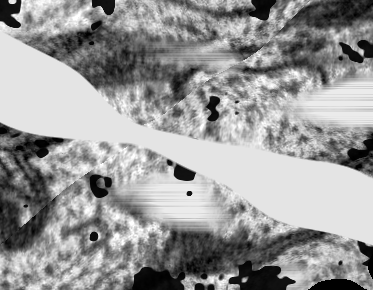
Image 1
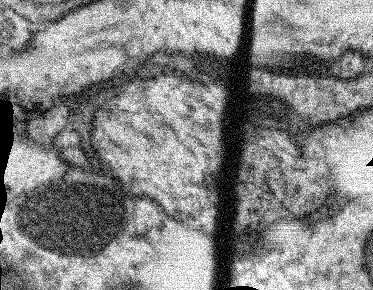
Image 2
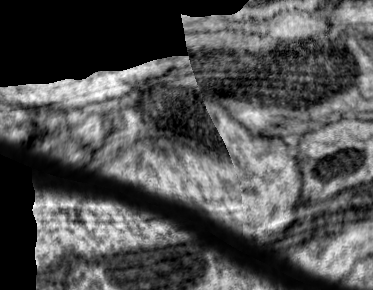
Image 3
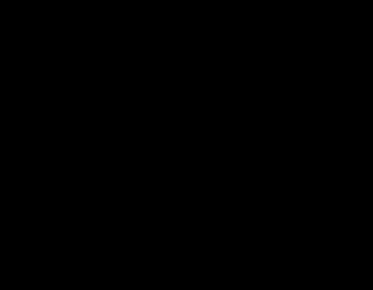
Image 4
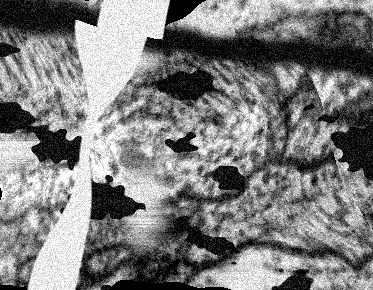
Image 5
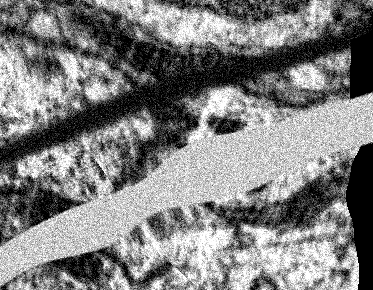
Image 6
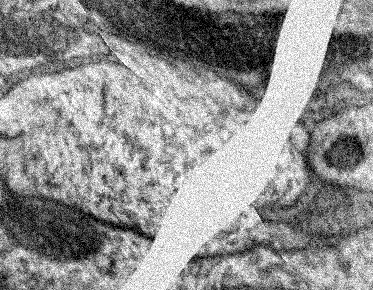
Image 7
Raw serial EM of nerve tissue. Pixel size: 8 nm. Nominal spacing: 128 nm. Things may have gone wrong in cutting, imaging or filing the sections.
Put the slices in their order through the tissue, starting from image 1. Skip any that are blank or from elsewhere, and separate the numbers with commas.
1, 2, 7, 3, 6, 5

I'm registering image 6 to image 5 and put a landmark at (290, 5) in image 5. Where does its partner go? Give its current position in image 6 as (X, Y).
(223, 51)

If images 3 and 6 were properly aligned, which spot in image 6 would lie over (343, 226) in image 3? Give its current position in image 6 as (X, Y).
(270, 231)

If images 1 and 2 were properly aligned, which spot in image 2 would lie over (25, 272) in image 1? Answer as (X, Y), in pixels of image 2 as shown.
(86, 263)

